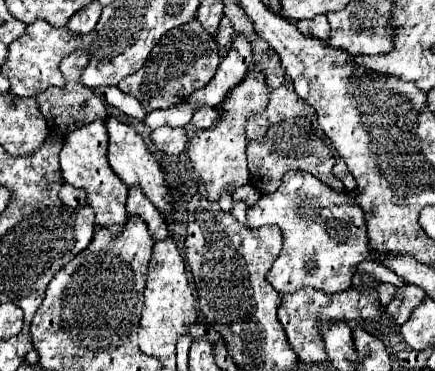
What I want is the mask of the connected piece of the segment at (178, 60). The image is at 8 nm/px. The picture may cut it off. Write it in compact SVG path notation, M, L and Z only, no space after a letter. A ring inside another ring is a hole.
M194 19L180 29L168 31L158 41L156 49L152 49L142 69L122 79L118 83L118 89L136 97L148 113L154 109L168 109L184 103L186 97L196 89L202 89L214 77L218 65L220 65L220 55L216 39L212 35L206 35L202 25Z

